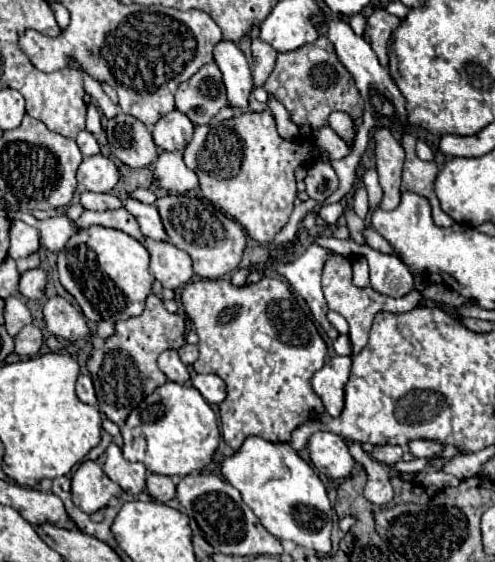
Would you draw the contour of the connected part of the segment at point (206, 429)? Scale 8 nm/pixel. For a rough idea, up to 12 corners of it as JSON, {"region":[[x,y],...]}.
{"region":[[166,381],[132,409],[122,455],[150,473],[202,471],[218,447],[212,407]]}

